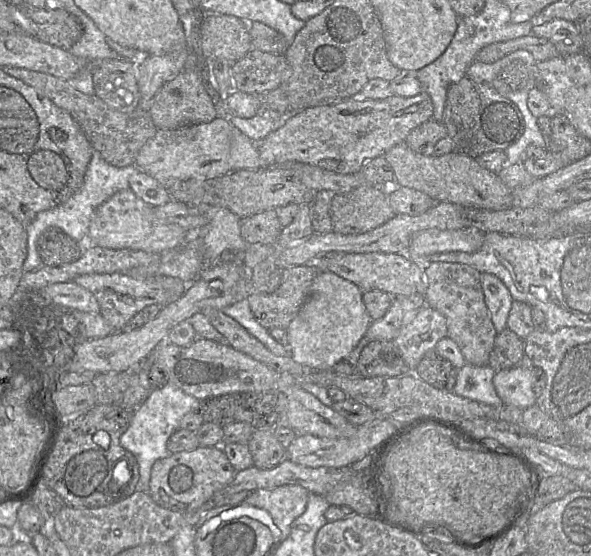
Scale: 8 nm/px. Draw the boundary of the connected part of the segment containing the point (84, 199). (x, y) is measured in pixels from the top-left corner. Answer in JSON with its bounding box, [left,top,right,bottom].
[23,151,140,272]

